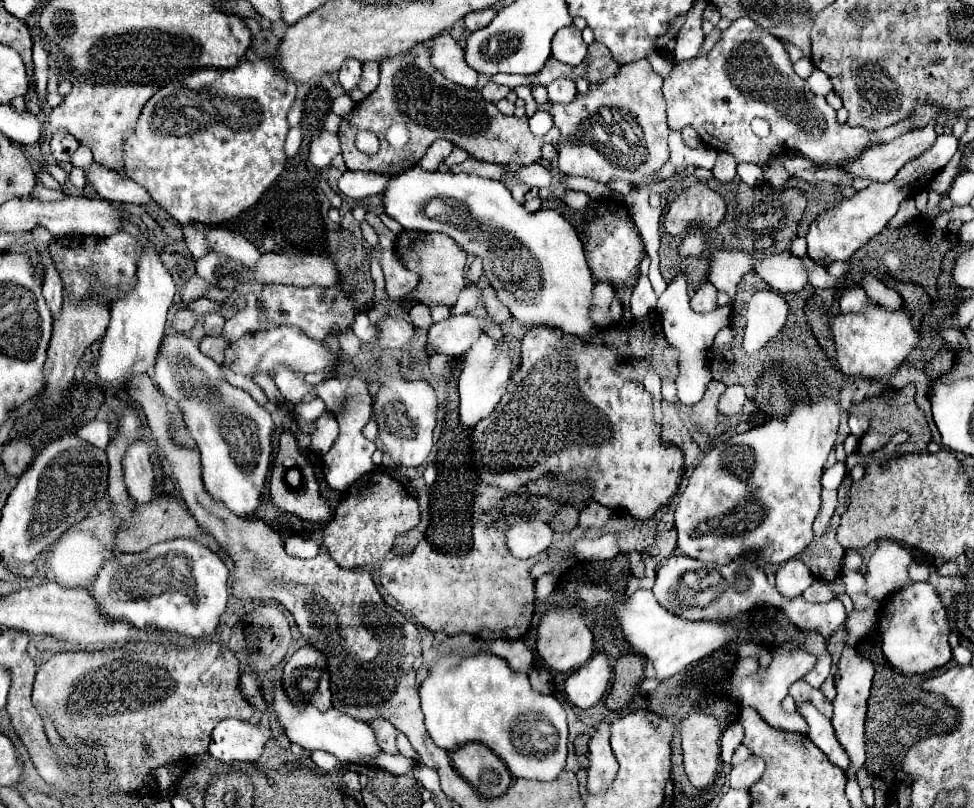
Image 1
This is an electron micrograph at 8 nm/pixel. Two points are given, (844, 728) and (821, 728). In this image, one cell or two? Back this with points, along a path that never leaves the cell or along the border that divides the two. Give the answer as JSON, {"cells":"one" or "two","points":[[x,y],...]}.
{"cells":"two","points":[[831,718],[834,733],[836,734],[836,737],[838,738],[840,745],[846,750],[846,753],[850,756],[850,771]]}

